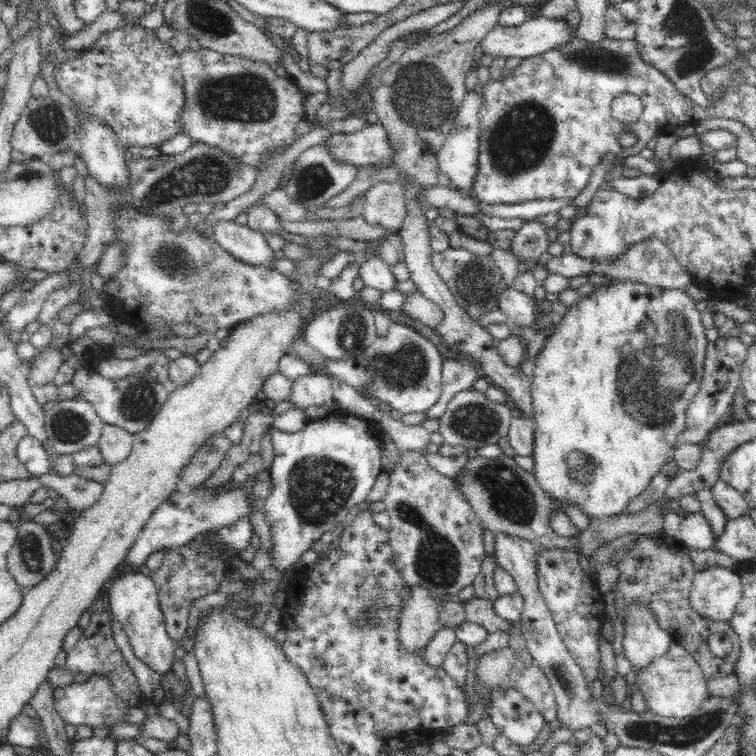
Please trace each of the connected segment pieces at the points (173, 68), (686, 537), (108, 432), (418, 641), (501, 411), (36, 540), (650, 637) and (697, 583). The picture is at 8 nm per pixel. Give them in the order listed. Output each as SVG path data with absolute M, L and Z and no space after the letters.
M130 24L101 32L92 44L79 50L77 57L56 64L53 75L59 91L78 109L112 125L124 146L157 147L173 134L180 133L177 118L185 97L180 58L181 54L168 41L160 40L156 29Z
M702 512L688 513L688 516L681 520L679 536L685 546L700 550L711 548L715 541L712 525Z
M104 424L102 436L98 440L104 462L116 465L124 462L132 448L134 448L134 433L128 432L119 426Z
M420 585L409 587L411 593L403 607L398 628L400 645L406 651L422 650L441 627L436 599L429 590Z
M471 388L457 392L448 402L446 410L439 416L439 432L448 446L475 448L486 444L497 444L500 438L508 434L512 413L507 403L492 403L484 393Z
M20 520L7 565L15 581L27 590L46 580L56 568L51 529L35 521Z
M639 604L626 610L623 648L625 658L630 661L632 674L638 677L656 658L664 658L670 650L672 637L657 626L652 613Z
M709 567L695 571L688 600L702 618L728 623L741 597L741 580L733 569Z

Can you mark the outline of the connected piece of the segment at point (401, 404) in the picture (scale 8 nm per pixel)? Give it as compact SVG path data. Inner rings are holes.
M394 324L386 338L377 340L362 353L368 361L368 373L372 375L372 387L376 391L375 400L388 402L394 410L402 414L427 412L438 402L442 390L441 364L443 358L438 348L412 328Z

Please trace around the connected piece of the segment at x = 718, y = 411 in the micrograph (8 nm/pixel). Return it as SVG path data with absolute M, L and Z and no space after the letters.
M717 338L715 342L708 342L703 360L701 385L686 408L686 428L677 438L678 444L684 442L699 444L706 440L713 428L725 421L736 389L740 385L740 374L742 374L747 351L748 348L743 346L738 338Z

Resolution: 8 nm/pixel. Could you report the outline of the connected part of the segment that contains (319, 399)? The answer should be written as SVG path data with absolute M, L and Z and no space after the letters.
M312 373L292 380L291 401L299 404L300 409L307 406L322 406L334 402L333 388L325 374Z

